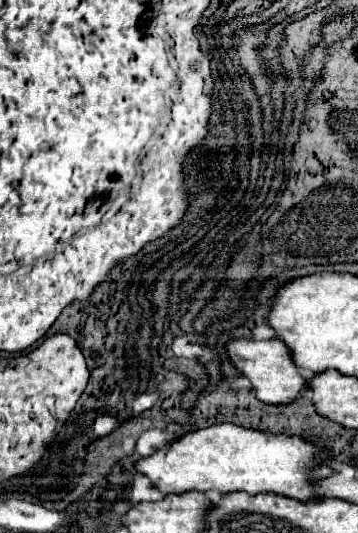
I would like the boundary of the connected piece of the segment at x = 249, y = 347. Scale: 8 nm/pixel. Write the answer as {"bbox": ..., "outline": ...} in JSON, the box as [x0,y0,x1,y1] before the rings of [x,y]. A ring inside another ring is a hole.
{"bbox":[225,338,305,404],"outline":[[[233,338],[225,344],[225,352],[239,374],[251,382],[255,396],[265,404],[287,404],[299,396],[301,388],[305,388],[305,378],[297,372],[287,346],[283,346],[281,340]]]}

